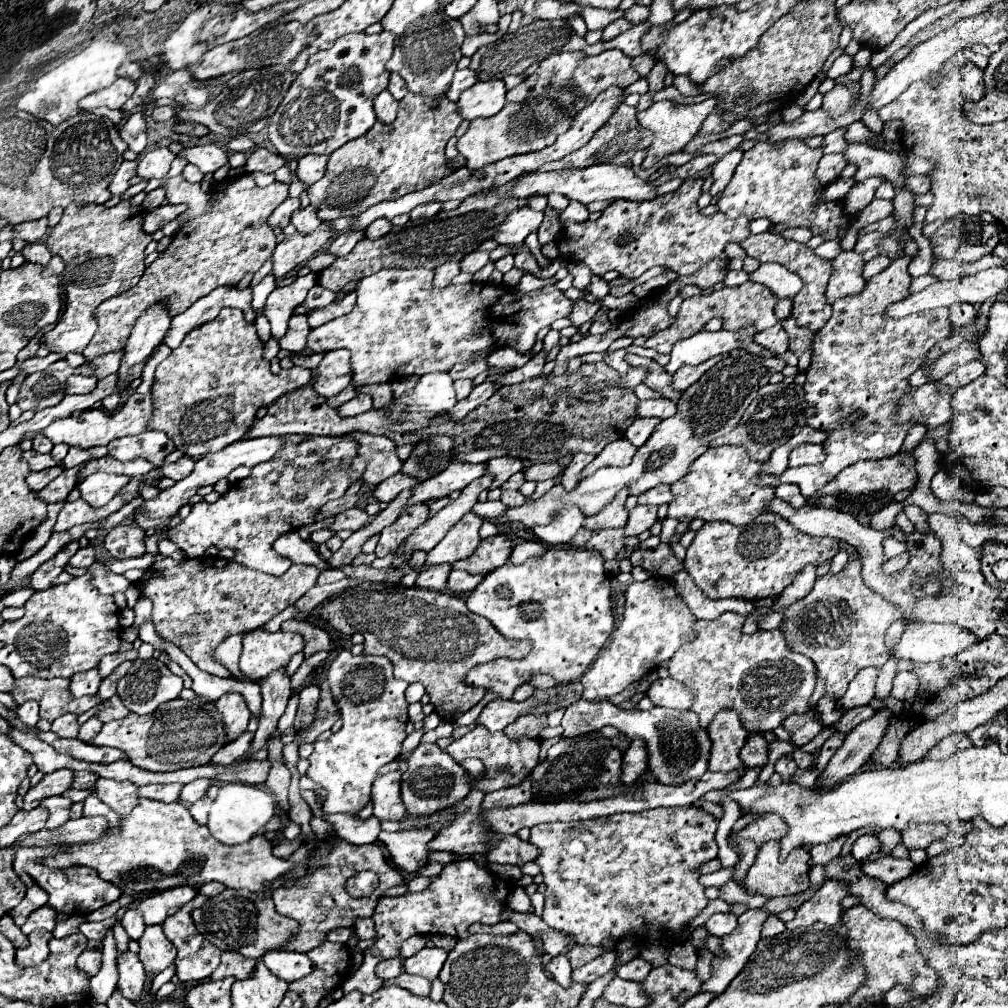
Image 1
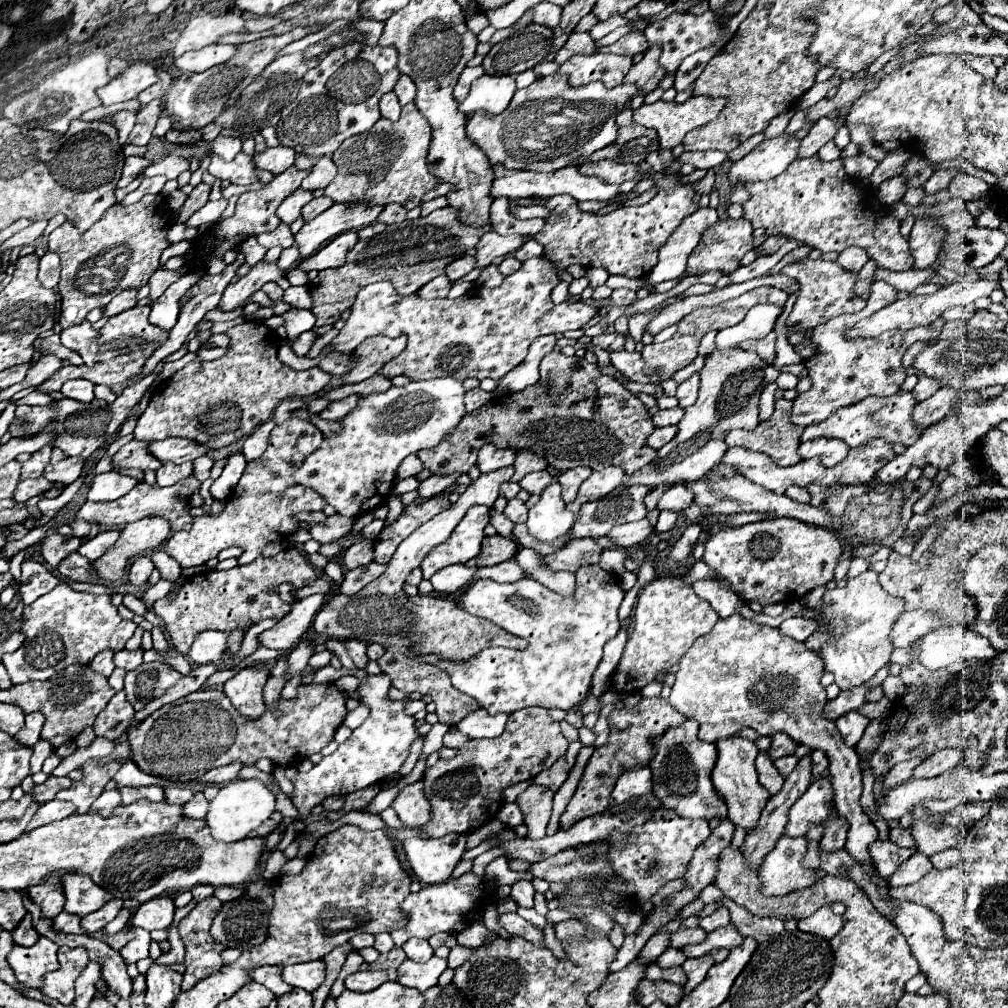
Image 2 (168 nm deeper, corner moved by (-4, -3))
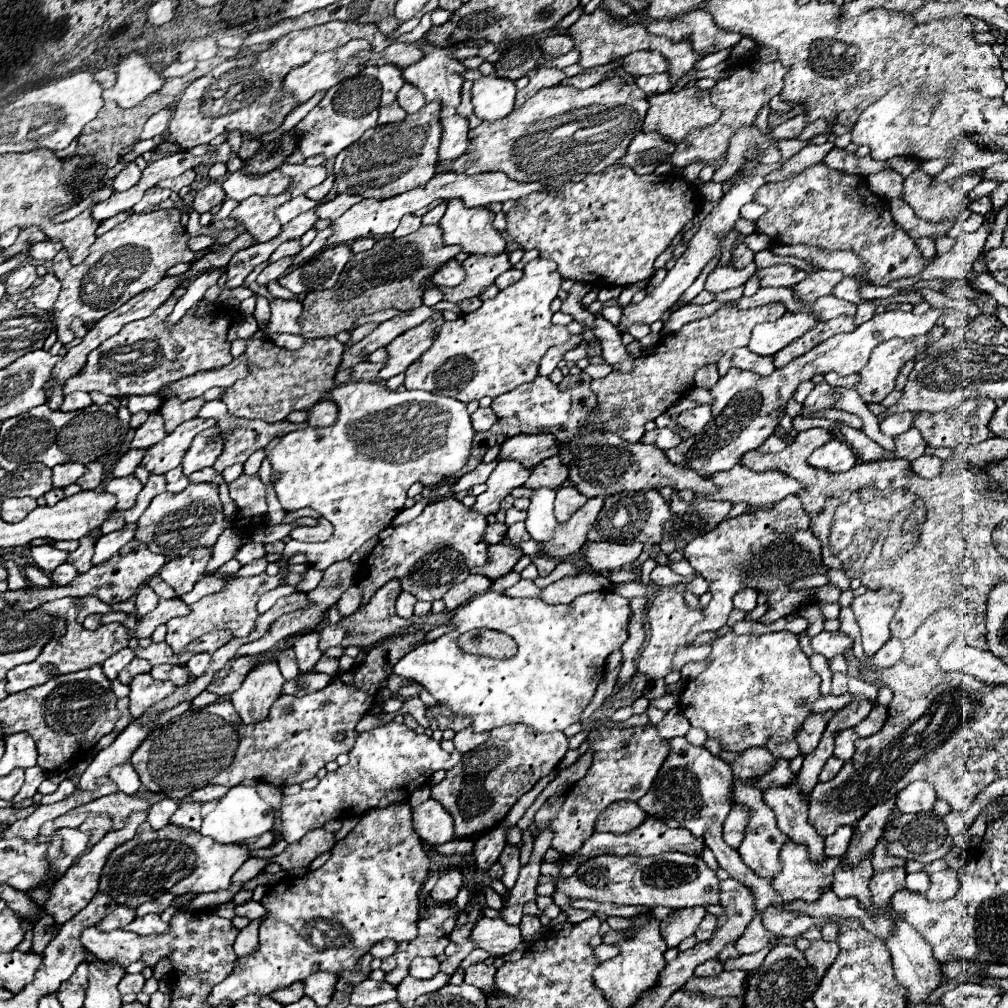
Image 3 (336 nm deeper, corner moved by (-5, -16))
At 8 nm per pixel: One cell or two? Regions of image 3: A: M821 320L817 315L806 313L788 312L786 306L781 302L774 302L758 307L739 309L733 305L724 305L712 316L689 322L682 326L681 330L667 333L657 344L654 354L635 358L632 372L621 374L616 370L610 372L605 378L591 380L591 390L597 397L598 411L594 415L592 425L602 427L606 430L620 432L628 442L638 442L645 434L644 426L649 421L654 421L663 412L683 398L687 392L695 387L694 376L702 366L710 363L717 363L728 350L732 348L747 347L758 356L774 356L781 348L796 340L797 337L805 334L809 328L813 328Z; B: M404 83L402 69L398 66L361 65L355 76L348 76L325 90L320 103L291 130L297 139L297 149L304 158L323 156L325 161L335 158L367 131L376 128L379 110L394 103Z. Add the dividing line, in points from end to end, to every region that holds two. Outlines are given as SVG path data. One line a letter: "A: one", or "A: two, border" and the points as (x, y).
A: two, border (787, 311), (775, 320), (758, 323), (751, 330), (747, 346)
B: one

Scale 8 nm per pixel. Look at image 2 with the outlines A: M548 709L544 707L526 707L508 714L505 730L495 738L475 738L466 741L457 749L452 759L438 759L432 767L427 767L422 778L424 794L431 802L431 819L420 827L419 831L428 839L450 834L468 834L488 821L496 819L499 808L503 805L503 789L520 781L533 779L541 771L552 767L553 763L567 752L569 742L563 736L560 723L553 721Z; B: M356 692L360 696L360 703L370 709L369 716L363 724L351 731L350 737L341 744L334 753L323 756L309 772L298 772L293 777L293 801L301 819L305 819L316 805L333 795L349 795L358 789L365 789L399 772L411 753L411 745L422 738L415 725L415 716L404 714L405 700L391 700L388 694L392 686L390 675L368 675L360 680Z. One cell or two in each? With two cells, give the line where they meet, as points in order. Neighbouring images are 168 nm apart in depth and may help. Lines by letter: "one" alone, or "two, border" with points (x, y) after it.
A: one
B: one

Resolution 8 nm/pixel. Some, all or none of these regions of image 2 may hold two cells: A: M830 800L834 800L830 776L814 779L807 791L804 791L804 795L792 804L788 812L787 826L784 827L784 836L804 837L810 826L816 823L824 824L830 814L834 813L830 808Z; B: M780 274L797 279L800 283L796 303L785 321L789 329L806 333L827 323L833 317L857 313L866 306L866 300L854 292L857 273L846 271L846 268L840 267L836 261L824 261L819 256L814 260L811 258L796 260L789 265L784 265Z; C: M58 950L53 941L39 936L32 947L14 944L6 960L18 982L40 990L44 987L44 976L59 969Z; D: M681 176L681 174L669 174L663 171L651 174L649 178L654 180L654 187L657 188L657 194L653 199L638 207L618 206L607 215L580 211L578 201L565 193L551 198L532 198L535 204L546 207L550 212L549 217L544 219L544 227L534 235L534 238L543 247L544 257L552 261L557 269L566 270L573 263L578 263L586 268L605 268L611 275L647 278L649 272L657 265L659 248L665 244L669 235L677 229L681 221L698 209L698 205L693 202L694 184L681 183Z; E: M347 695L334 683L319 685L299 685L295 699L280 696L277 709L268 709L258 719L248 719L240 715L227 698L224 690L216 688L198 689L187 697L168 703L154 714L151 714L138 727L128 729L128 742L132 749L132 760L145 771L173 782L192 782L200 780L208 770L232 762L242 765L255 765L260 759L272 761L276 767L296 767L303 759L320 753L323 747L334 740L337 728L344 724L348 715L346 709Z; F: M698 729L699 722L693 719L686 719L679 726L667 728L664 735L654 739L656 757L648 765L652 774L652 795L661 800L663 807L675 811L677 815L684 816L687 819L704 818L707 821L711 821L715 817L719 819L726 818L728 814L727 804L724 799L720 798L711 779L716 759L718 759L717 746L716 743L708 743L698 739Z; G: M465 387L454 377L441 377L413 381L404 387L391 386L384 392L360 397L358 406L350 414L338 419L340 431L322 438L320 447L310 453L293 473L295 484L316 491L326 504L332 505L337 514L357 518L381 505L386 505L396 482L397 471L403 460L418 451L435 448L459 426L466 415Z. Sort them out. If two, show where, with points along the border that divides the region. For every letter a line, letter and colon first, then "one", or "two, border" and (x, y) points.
A: one
B: one
C: one
D: one
E: one
F: one
G: one

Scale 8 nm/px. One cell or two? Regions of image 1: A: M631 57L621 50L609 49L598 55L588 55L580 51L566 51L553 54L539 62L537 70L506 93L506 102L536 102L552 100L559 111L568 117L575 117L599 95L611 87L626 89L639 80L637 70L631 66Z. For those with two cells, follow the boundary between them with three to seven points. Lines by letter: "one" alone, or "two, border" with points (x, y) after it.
A: one

